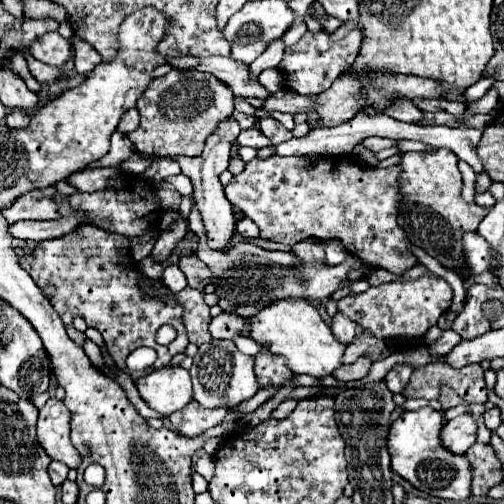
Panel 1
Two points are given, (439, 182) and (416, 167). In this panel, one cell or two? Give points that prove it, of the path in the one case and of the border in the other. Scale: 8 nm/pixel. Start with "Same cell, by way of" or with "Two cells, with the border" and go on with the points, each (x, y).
Same cell, by way of (426, 176)

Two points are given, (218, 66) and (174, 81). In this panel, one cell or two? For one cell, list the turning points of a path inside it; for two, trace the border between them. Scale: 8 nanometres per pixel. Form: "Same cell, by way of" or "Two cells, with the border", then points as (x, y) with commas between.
Two cells, with the border (176, 68), (197, 69), (198, 71), (211, 73), (214, 77), (226, 83), (235, 96)

